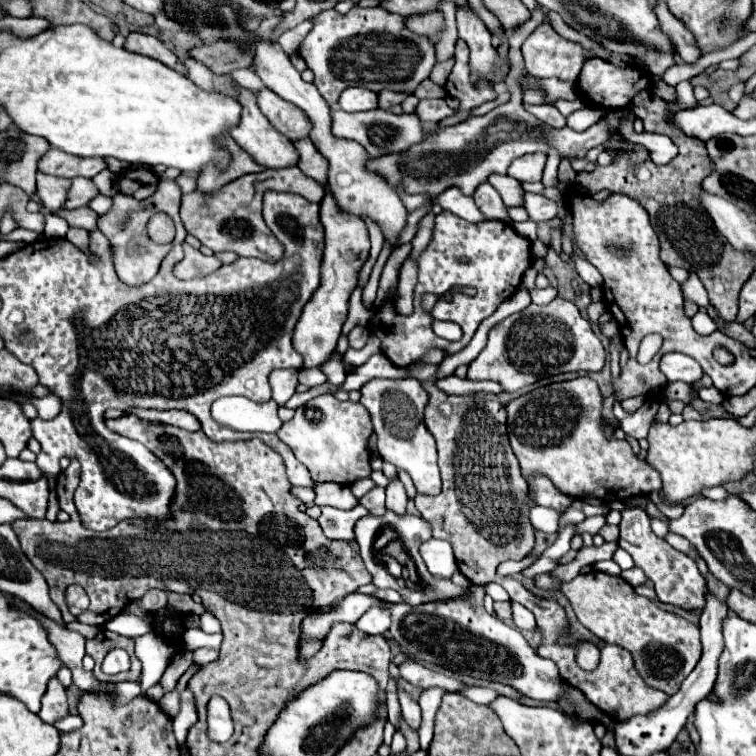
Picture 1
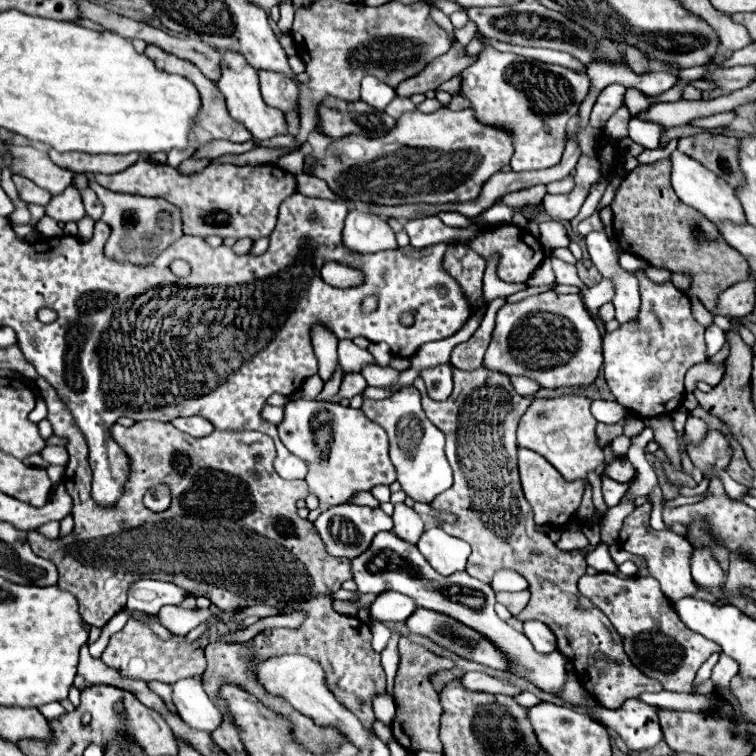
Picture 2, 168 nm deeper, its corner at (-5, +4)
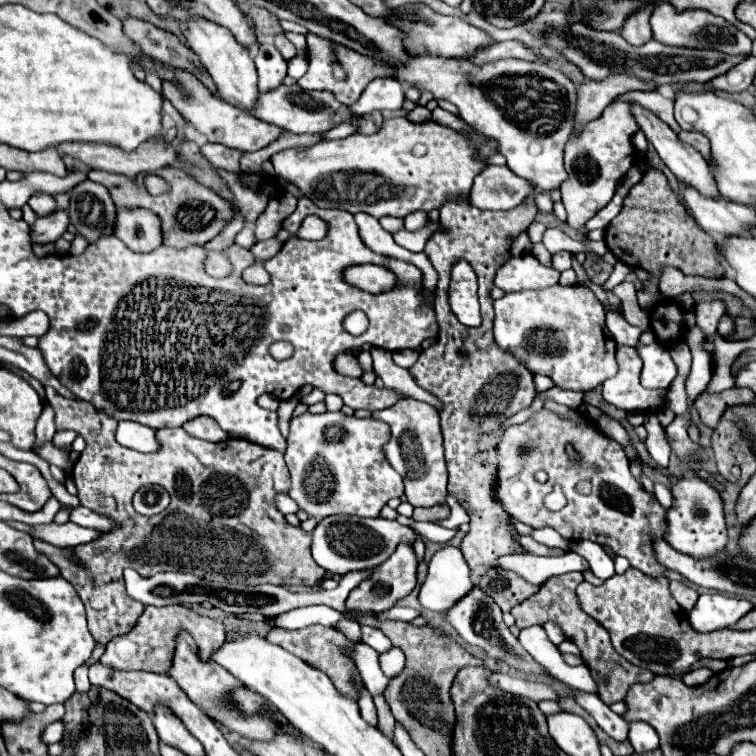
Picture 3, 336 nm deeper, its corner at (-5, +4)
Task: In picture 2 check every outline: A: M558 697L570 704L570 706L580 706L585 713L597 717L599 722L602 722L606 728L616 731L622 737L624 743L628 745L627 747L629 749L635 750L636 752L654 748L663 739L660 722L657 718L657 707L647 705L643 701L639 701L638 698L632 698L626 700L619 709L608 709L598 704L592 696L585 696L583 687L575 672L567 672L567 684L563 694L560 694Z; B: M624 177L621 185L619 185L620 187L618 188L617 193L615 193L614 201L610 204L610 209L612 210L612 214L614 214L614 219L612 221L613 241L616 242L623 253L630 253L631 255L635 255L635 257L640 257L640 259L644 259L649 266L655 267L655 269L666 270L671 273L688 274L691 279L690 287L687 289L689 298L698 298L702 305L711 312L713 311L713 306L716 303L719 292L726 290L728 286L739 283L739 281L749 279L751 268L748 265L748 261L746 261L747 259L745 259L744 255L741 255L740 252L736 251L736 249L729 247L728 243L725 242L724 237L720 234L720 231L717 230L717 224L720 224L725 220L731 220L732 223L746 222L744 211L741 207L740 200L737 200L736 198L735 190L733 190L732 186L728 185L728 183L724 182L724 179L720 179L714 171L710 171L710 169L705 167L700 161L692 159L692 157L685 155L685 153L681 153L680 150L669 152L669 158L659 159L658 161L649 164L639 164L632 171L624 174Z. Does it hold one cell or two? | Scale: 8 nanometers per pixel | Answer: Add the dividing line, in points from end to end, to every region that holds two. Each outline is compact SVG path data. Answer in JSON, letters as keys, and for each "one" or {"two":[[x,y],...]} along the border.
{"A":"one","B":{"two":[[669,158],[670,181],[675,194],[683,202],[693,206],[716,224]]}}

